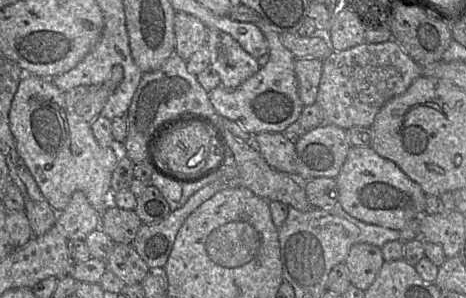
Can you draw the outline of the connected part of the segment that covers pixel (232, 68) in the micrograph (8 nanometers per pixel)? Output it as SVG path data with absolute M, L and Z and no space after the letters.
M210 28L207 46L211 65L219 72L221 84L228 89L236 89L261 68L258 58L243 49L230 34L218 28Z

